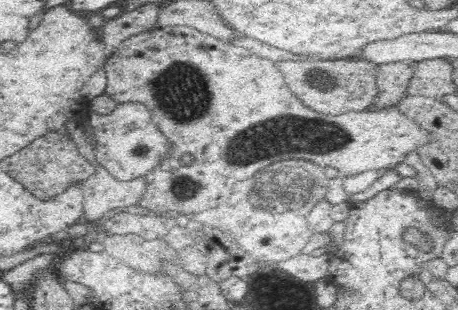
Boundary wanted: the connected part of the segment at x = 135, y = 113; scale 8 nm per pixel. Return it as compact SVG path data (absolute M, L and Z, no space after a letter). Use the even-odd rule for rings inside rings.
M138 102L117 103L113 112L106 115L90 112L86 122L92 126L98 144L98 156L104 162L104 168L118 180L146 176L158 164L158 156L164 154L166 148L170 148L168 140L155 124L151 110ZM144 148L148 150L144 152Z

